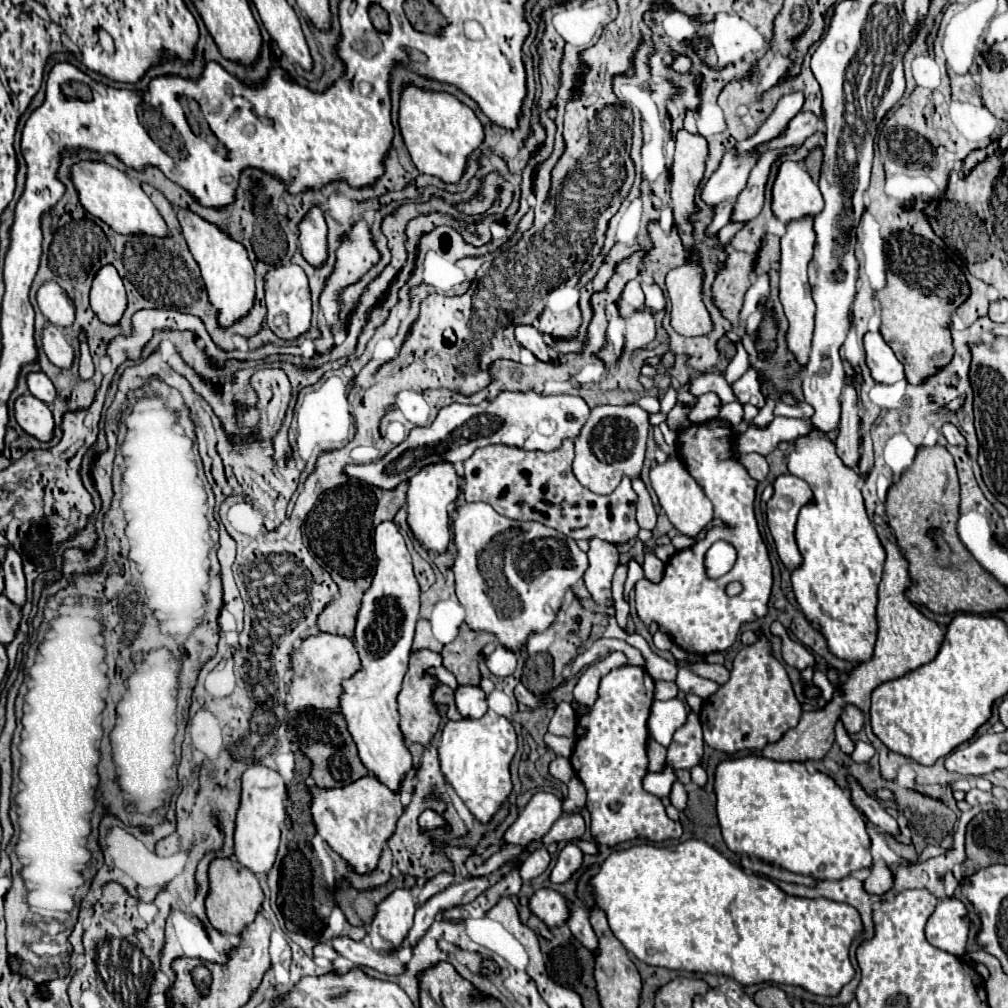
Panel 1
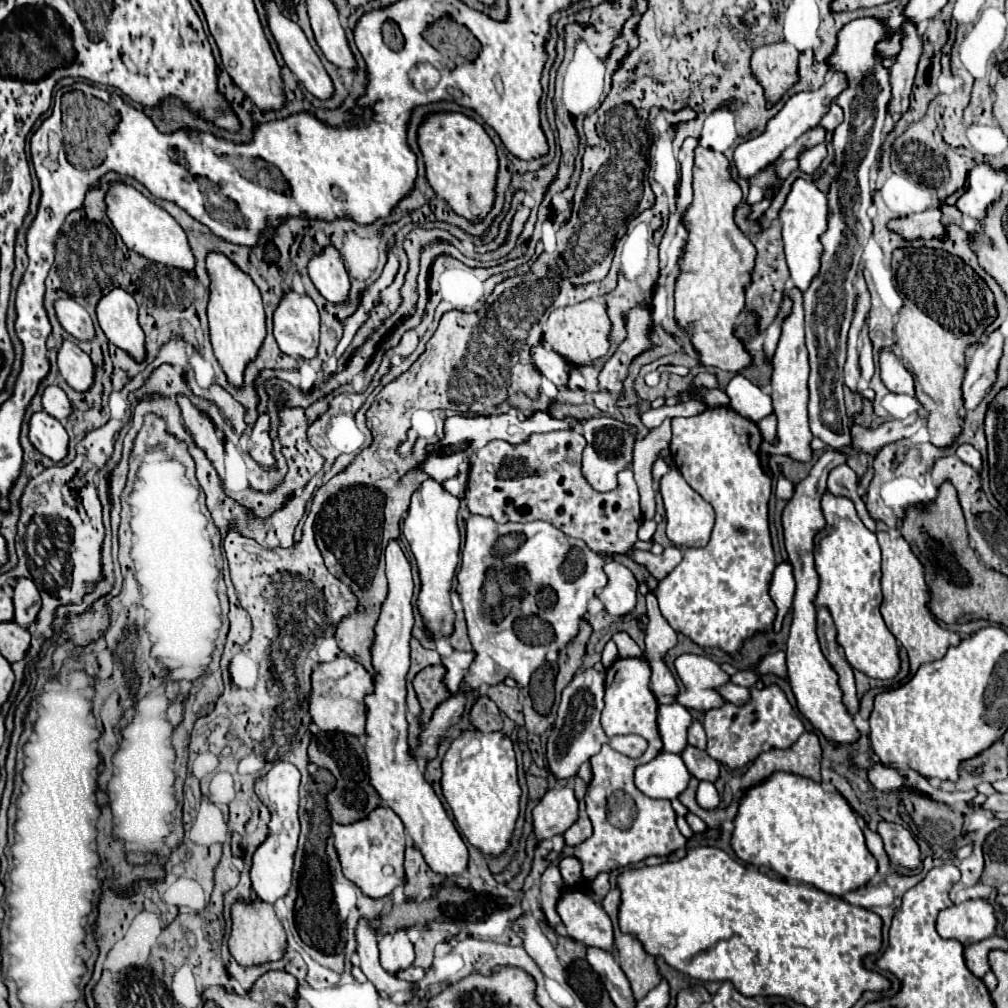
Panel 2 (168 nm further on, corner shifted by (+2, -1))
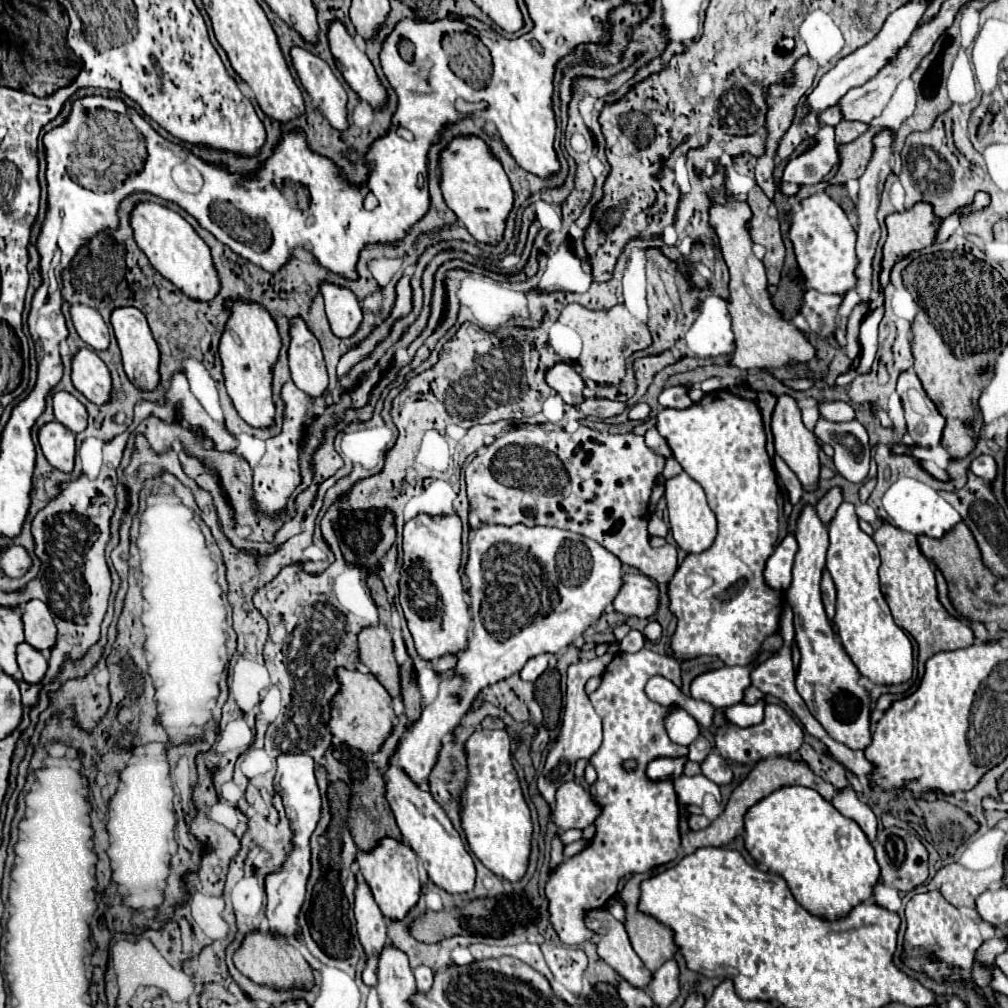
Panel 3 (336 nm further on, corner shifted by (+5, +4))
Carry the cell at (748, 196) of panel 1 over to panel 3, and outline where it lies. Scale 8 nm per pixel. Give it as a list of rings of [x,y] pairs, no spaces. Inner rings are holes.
[[[830,106],[828,110],[824,110],[824,112],[820,114],[820,122],[822,122],[822,124],[836,126],[840,120],[844,120],[844,116],[840,114],[840,106]]]

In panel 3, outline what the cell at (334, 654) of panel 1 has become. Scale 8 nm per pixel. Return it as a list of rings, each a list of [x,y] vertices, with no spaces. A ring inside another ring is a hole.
[[[338,668],[336,676],[342,684],[342,690],[336,694],[334,704],[332,704],[332,720],[330,720],[332,734],[340,742],[360,750],[362,754],[380,752],[382,744],[394,730],[392,720],[396,718],[396,714],[394,714],[390,694],[384,690],[384,686],[372,674],[366,674],[360,670],[350,672],[346,668]]]

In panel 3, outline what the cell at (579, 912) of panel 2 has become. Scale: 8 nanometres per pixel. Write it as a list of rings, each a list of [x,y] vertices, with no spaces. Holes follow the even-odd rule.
[[[608,910],[590,912],[586,924],[590,930],[602,936],[598,942],[600,958],[608,962],[622,980],[630,982],[634,988],[646,990],[648,984],[652,982],[652,972],[642,964],[638,954],[632,950],[624,926]]]

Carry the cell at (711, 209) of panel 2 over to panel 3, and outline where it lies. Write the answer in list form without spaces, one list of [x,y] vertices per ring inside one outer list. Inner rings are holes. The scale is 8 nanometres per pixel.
[[[712,190],[712,208],[710,222],[716,228],[718,244],[722,248],[724,260],[730,268],[730,300],[728,312],[732,318],[732,330],[736,334],[736,350],[732,354],[732,366],[750,370],[750,368],[782,368],[790,360],[806,364],[816,356],[816,348],[808,342],[804,332],[782,318],[782,314],[772,306],[766,282],[766,270],[762,260],[756,258],[752,250],[752,238],[748,232],[750,208],[746,204],[746,194],[726,196],[724,190]]]

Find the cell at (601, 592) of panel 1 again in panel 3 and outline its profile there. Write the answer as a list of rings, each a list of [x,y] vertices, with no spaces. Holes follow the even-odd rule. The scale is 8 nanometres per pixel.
[[[624,574],[624,586],[614,600],[614,608],[624,616],[652,618],[660,604],[658,586],[644,574]]]

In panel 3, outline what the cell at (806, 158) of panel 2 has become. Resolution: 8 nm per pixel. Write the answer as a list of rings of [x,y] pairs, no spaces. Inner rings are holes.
[[[822,126],[816,134],[816,146],[804,152],[802,156],[788,162],[784,170],[786,182],[796,184],[818,184],[838,162],[838,152],[834,146],[834,128]]]

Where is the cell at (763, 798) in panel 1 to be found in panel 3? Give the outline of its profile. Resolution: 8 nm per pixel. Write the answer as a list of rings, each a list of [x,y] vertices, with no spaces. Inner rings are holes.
[[[784,786],[752,806],[744,816],[744,844],[756,862],[768,866],[786,880],[800,906],[820,918],[846,918],[852,908],[874,896],[874,886],[880,878],[874,848],[860,826],[854,820],[844,818],[812,788]]]

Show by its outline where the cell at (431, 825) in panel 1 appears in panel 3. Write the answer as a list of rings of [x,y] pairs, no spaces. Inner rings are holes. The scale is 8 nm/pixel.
[[[388,766],[386,776],[390,778],[390,782],[386,784],[386,798],[390,802],[390,808],[396,816],[398,828],[404,836],[404,842],[416,852],[416,856],[420,858],[422,866],[426,868],[430,880],[446,890],[448,894],[466,894],[472,892],[474,888],[474,880],[476,880],[476,868],[472,862],[472,856],[468,854],[468,850],[462,844],[460,834],[454,830],[452,822],[448,820],[446,812],[442,810],[442,806],[432,798],[430,792],[420,790],[400,768]]]

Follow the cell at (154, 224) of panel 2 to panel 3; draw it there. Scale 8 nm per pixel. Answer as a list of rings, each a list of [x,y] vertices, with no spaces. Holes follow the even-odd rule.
[[[144,202],[138,204],[132,212],[132,228],[138,246],[166,280],[180,288],[190,300],[210,302],[212,298],[216,298],[216,294],[220,292],[220,276],[214,268],[210,248],[180,214],[166,206]]]

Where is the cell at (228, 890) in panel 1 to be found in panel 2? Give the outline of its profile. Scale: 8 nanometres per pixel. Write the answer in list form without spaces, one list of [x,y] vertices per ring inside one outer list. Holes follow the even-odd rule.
[[[251,897],[249,901],[233,901],[231,909],[231,935],[229,935],[229,951],[235,957],[237,963],[241,965],[255,965],[255,963],[265,963],[265,961],[275,961],[283,957],[285,951],[285,933],[283,927],[273,911],[271,903],[263,903],[257,897]]]

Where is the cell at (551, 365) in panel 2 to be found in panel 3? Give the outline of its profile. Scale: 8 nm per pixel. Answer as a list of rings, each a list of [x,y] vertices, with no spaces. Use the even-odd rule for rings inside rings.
[[[556,364],[554,368],[550,368],[546,372],[546,382],[550,388],[554,388],[562,400],[570,406],[576,406],[580,402],[584,402],[584,394],[582,390],[586,388],[586,382],[582,380],[582,376],[574,370],[574,366],[570,364]]]

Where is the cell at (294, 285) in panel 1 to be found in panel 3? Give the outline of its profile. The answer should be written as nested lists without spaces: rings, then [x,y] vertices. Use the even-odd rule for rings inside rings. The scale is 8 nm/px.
[[[302,318],[292,320],[290,336],[288,358],[294,384],[310,396],[322,396],[328,388],[328,372],[316,336],[308,330]]]

